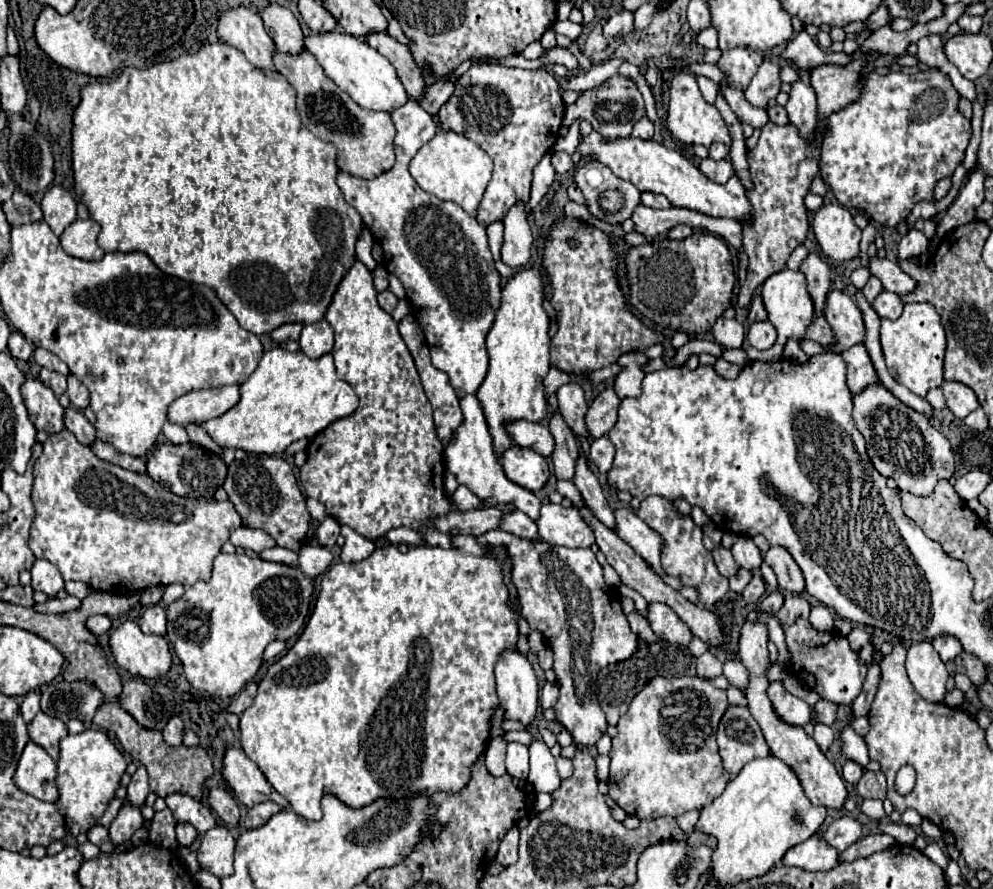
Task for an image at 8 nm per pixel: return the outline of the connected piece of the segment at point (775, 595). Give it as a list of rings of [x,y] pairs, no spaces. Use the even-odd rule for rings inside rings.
[[[773,590],[763,602],[761,602],[761,608],[769,614],[777,614],[779,608],[783,606],[783,600],[785,600],[785,594],[781,590]]]

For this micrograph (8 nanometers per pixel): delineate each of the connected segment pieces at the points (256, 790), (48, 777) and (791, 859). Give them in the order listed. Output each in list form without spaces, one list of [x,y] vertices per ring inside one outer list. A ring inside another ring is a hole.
[[[227,748],[223,758],[223,778],[227,786],[231,788],[233,796],[245,804],[247,808],[253,808],[259,802],[271,800],[281,806],[289,806],[283,796],[279,796],[273,786],[265,780],[259,766],[245,756],[241,748]]]
[[[27,742],[15,770],[15,784],[39,800],[55,802],[59,798],[55,774],[55,760],[35,742]]]
[[[813,836],[803,844],[793,846],[785,858],[785,866],[797,866],[809,872],[827,872],[839,866],[839,850],[831,848],[821,836]]]

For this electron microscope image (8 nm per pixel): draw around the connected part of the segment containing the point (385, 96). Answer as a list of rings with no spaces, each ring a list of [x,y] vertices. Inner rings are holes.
[[[341,30],[311,32],[305,36],[305,48],[311,54],[315,54],[315,58],[323,66],[325,74],[341,90],[345,90],[359,106],[363,106],[367,110],[391,112],[407,102],[409,96],[407,96],[403,84],[399,82],[391,62],[385,56],[381,56],[375,48],[365,44],[361,38],[355,38],[355,36],[345,34]]]

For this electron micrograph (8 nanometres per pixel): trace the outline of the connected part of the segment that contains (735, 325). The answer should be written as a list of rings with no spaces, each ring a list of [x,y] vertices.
[[[717,318],[711,332],[715,336],[715,342],[719,342],[723,348],[741,348],[743,344],[743,326],[737,320]]]

